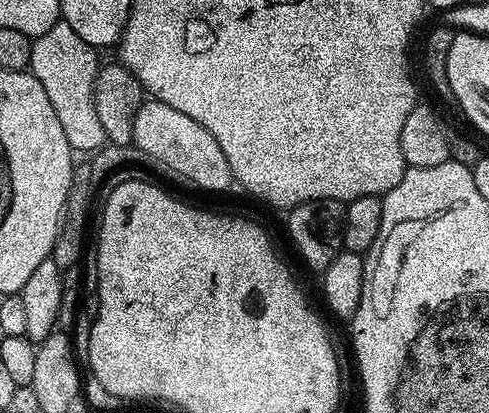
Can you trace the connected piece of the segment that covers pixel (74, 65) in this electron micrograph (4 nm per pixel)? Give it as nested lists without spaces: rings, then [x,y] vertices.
[[[63,20],[56,22],[50,32],[35,39],[32,44],[32,64],[30,72],[46,88],[46,96],[50,96],[50,104],[54,104],[54,112],[58,112],[58,121],[62,124],[62,132],[66,132],[66,140],[73,151],[88,150],[95,152],[105,145],[104,128],[106,122],[100,118],[96,107],[96,74],[102,67],[101,60],[96,59],[97,47],[86,44],[70,24]]]

